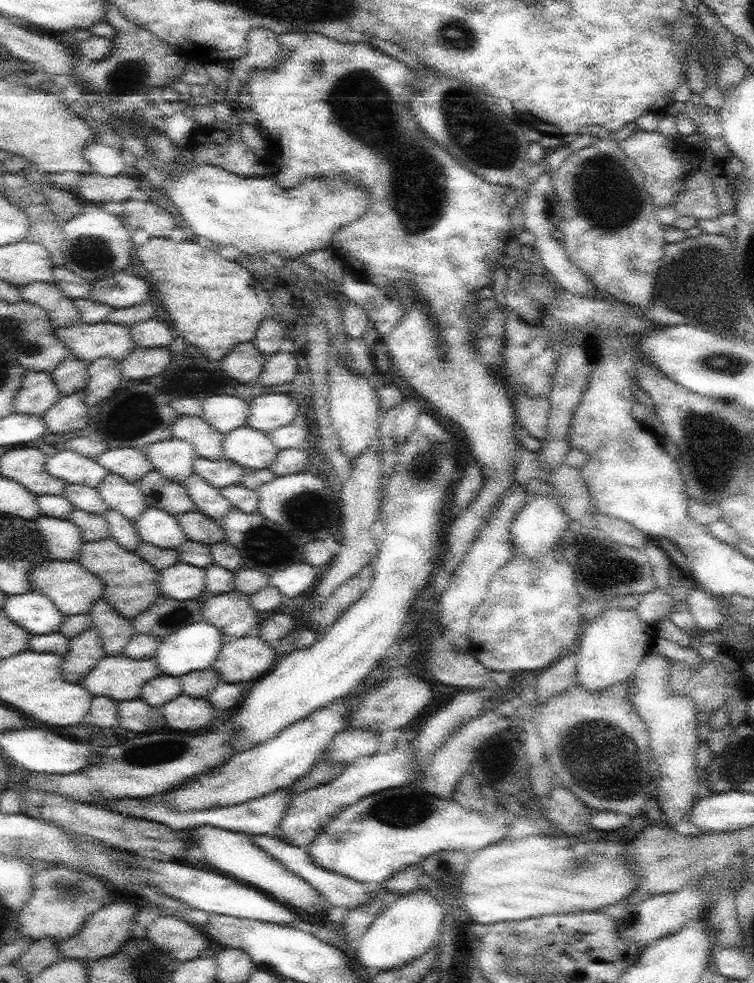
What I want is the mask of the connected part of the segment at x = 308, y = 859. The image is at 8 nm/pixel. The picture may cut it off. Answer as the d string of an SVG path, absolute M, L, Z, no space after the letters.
M245 834L247 838L251 838L259 848L263 848L269 856L273 856L275 860L281 862L281 866L285 866L287 870L295 872L301 880L305 880L309 886L313 886L319 896L323 896L331 906L345 906L349 910L361 906L363 902L367 902L371 898L371 892L373 888L367 884L367 882L359 882L359 880L353 880L345 874L337 874L335 870L327 870L323 866L319 866L313 856L311 856L311 846L297 846L297 844L291 844L291 842L285 842L281 840L279 836L265 836L265 834Z

